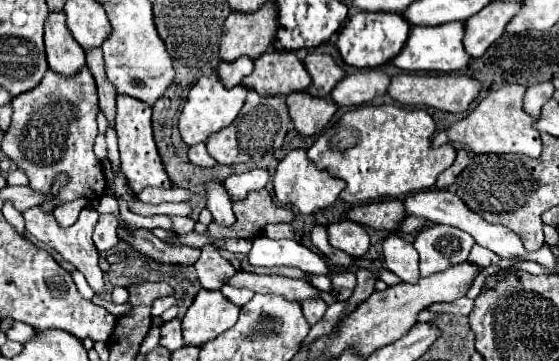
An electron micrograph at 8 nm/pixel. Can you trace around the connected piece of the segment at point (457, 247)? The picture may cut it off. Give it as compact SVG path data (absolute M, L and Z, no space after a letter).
M450 225L422 229L414 239L414 249L420 253L420 275L430 277L466 261L474 243L470 233Z

